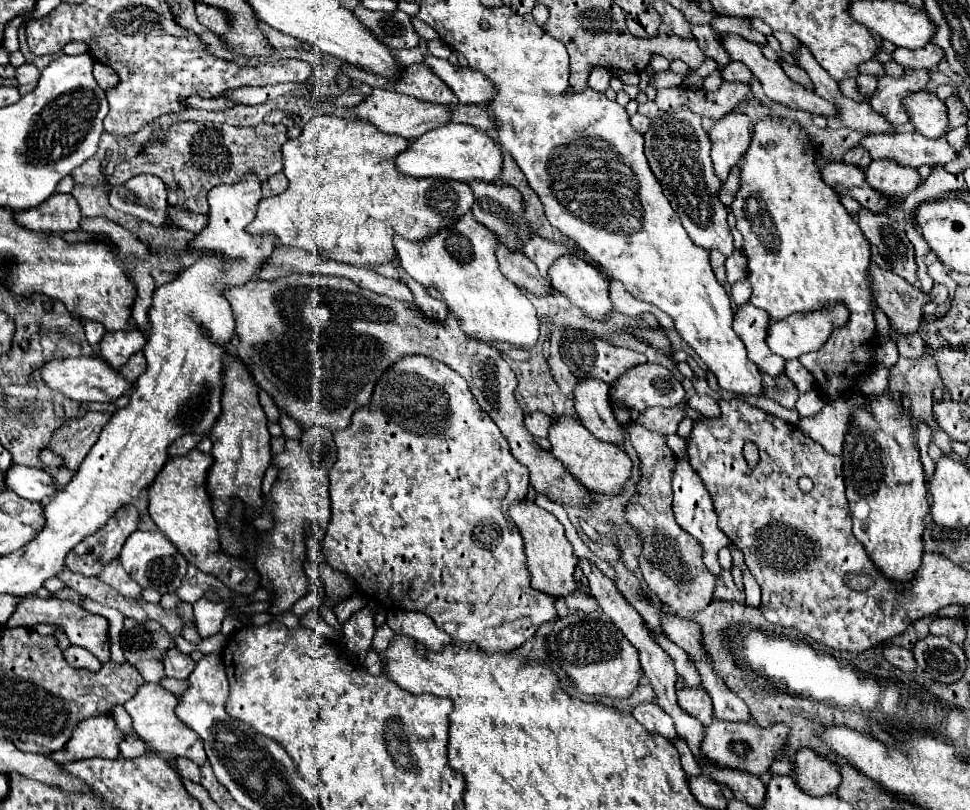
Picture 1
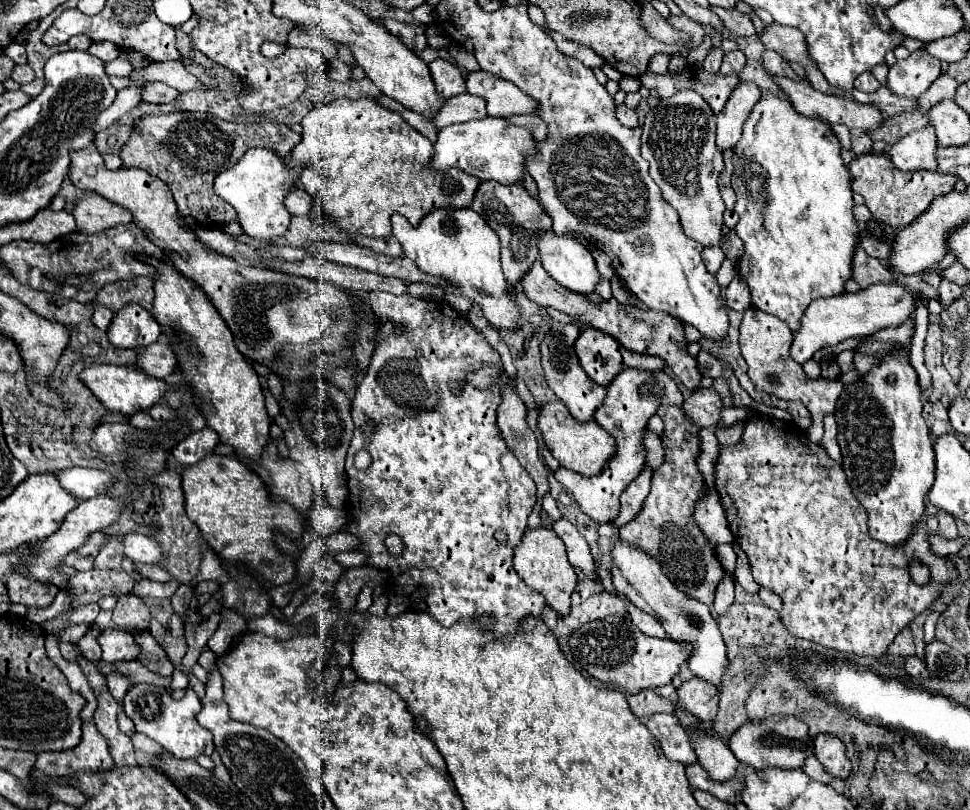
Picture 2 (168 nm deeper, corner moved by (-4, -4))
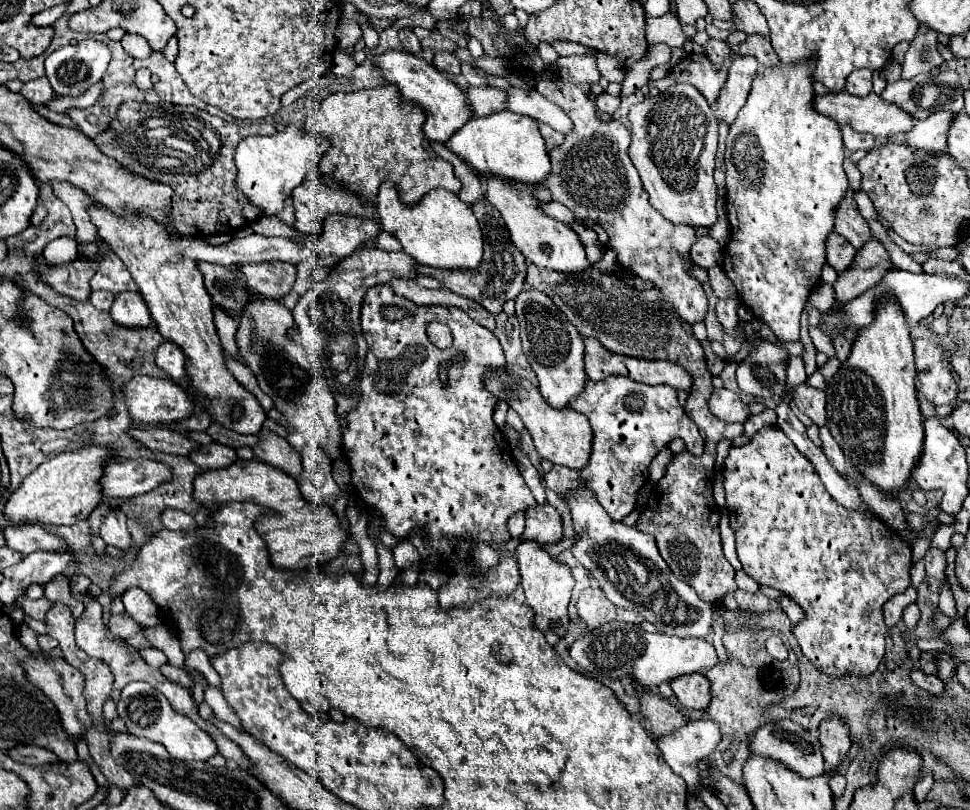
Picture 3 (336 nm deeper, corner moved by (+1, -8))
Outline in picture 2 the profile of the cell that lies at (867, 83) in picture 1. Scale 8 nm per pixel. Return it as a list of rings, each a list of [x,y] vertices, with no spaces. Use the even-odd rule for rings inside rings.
[[[862,73],[862,75],[856,79],[854,87],[860,89],[860,91],[864,91],[864,93],[872,93],[872,91],[878,91],[880,83],[874,79],[872,73]]]

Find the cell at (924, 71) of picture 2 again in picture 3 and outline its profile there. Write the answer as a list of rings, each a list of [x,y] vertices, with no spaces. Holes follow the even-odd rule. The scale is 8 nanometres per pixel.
[[[921,23],[915,39],[909,45],[909,51],[905,53],[901,77],[911,79],[919,73],[929,73],[933,67],[941,65],[943,57],[937,51],[937,45],[939,45],[937,33]]]

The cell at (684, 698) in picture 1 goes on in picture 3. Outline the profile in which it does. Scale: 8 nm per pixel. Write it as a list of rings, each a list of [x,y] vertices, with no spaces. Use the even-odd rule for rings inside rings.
[[[691,673],[691,675],[681,675],[673,681],[669,681],[671,689],[675,691],[675,697],[683,707],[689,709],[705,709],[711,701],[711,691],[709,691],[709,681],[703,673]]]

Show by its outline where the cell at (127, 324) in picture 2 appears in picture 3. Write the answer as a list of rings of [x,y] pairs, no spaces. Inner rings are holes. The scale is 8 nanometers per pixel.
[[[123,291],[115,295],[115,303],[111,307],[113,319],[125,327],[149,327],[151,313],[139,291]]]

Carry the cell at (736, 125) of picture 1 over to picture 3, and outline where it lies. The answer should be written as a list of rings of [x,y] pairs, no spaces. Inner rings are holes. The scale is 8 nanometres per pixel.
[[[737,55],[729,67],[727,81],[719,93],[719,99],[715,103],[715,115],[717,119],[723,119],[727,125],[733,123],[739,109],[745,105],[749,83],[753,75],[757,73],[759,63],[751,55]]]

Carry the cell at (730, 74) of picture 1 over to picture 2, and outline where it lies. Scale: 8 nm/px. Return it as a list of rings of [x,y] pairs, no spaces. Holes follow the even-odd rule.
[[[730,51],[724,55],[722,59],[722,67],[720,67],[720,73],[722,75],[730,75],[730,73],[740,73],[746,65],[746,57],[742,51]]]

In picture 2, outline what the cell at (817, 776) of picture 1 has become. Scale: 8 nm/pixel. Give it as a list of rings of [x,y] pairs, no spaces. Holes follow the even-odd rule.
[[[818,735],[814,739],[814,757],[832,777],[848,779],[852,765],[846,757],[846,749],[840,739],[832,735]]]

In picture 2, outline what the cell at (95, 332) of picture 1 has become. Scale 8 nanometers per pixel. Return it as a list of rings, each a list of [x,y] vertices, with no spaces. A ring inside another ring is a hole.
[[[94,307],[94,325],[98,327],[98,329],[102,329],[102,331],[106,331],[108,329],[108,325],[110,325],[110,321],[112,321],[112,311],[108,311],[108,309],[104,309],[104,307]]]

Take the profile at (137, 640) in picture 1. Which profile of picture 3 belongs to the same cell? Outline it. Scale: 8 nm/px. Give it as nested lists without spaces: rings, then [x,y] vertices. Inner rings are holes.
[[[163,665],[161,667],[161,673],[169,679],[169,681],[173,681],[173,683],[179,683],[181,687],[189,687],[191,685],[191,679],[189,679],[189,675],[183,671],[183,669],[177,669],[177,667],[173,667],[173,665]]]

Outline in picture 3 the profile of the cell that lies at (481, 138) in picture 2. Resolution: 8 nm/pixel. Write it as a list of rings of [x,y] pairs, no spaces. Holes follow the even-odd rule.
[[[499,111],[471,119],[447,141],[447,147],[481,173],[491,171],[525,183],[543,183],[551,173],[549,151],[539,133],[537,121],[513,111]]]

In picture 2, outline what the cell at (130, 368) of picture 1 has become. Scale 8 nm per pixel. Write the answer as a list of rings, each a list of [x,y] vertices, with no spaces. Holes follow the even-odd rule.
[[[162,335],[160,339],[156,343],[152,343],[150,347],[146,347],[146,351],[142,351],[138,355],[136,367],[140,371],[144,371],[146,375],[150,375],[150,377],[164,379],[170,373],[174,373],[174,369],[176,369],[176,355],[170,349],[168,337]]]

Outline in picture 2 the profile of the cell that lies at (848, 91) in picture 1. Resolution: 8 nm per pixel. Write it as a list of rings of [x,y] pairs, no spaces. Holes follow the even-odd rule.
[[[880,87],[876,93],[866,93],[866,95],[860,93],[858,89],[854,89],[852,97],[856,101],[876,105],[886,115],[896,115],[896,113],[904,113],[904,111],[914,111],[916,109],[916,101],[914,103],[902,103],[902,99],[894,99],[894,95],[890,95],[890,91],[886,91],[886,87]]]

